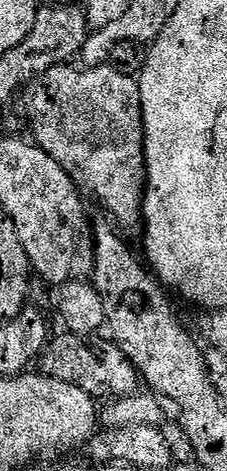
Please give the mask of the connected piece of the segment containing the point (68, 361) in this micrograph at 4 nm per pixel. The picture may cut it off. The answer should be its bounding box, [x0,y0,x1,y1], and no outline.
[36,334,140,402]

